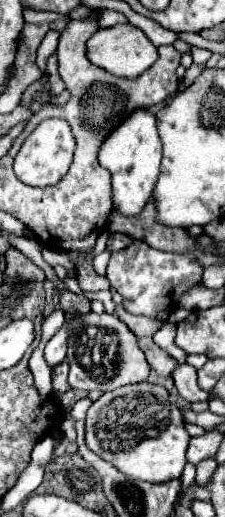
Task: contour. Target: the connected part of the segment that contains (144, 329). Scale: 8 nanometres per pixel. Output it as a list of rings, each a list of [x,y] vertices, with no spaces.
[[[117,305],[117,307],[115,307],[115,315],[123,315],[123,317],[125,317],[125,325],[127,325],[137,337],[155,335],[155,331],[161,327],[161,323],[157,323],[157,321],[151,319],[151,317],[141,317],[141,315],[131,315],[131,313],[127,313],[123,305]]]

